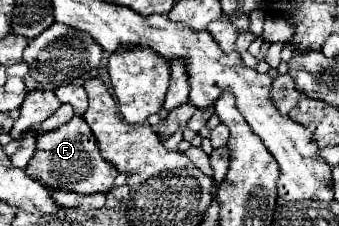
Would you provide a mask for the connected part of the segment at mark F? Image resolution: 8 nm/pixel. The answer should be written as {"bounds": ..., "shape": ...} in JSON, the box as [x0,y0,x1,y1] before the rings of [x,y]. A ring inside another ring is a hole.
{"bounds":[26,117,118,195],"shape":[[[72,117],[66,125],[38,135],[36,151],[26,165],[26,173],[44,187],[52,185],[52,189],[64,189],[82,195],[108,193],[118,175],[116,167],[100,157],[96,139],[92,137],[92,131],[82,117]]]}

